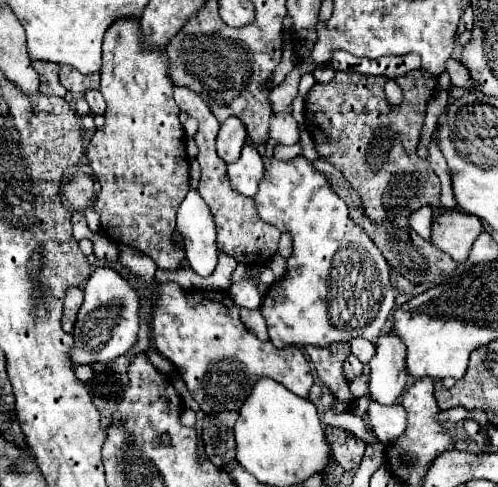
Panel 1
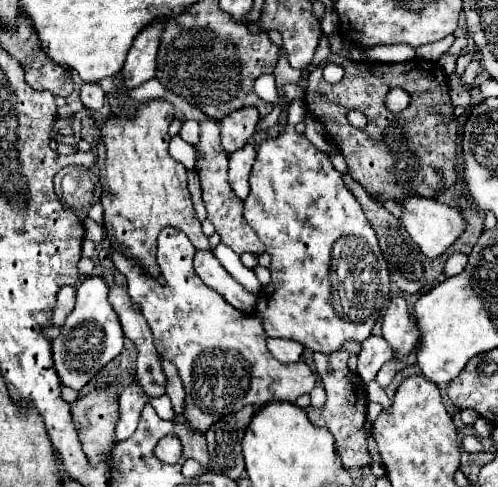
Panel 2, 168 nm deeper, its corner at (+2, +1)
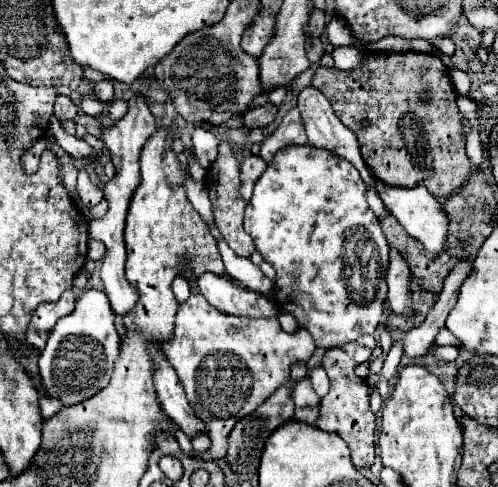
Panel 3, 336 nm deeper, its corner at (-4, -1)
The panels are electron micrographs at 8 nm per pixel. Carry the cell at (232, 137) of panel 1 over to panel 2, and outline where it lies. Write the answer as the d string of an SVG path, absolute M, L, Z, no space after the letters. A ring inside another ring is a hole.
M253 107L239 109L237 113L229 113L221 121L221 143L227 153L239 151L247 139L255 133L255 125L259 121L259 111Z

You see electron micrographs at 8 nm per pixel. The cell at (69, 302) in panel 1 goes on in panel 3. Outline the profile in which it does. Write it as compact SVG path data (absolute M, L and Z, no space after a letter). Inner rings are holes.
M71 289L65 291L59 301L39 305L35 309L33 317L31 317L31 323L29 323L29 329L27 329L27 341L33 347L43 349L45 343L47 343L47 335L51 335L55 323L61 317L69 315L73 309L75 309L75 293Z

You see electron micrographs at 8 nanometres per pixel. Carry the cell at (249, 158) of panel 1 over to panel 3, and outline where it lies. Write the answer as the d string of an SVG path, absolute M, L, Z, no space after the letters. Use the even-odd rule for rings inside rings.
M249 155L243 159L243 163L241 163L241 197L245 201L251 199L253 185L261 177L265 167L267 167L267 163L263 159L259 159L257 155Z

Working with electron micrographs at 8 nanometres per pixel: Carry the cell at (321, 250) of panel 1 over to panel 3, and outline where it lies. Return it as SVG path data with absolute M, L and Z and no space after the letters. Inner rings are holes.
M311 145L279 149L255 183L243 225L253 237L257 251L277 271L273 287L275 305L281 313L293 315L299 327L305 327L313 335L317 347L327 351L343 347L361 335L375 333L387 301L385 275L389 267L389 245L379 219L365 201L365 183L347 159L339 159Z

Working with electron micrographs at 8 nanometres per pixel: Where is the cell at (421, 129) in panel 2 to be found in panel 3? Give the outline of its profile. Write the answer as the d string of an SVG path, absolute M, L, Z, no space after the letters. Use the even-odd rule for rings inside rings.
M375 51L351 71L317 67L311 85L329 99L341 123L355 131L363 161L377 181L389 187L425 185L435 197L449 197L463 187L463 175L469 177L475 169L465 153L457 91L437 55ZM423 91L431 93L429 103L421 103ZM361 119L371 121L369 129L359 129Z

